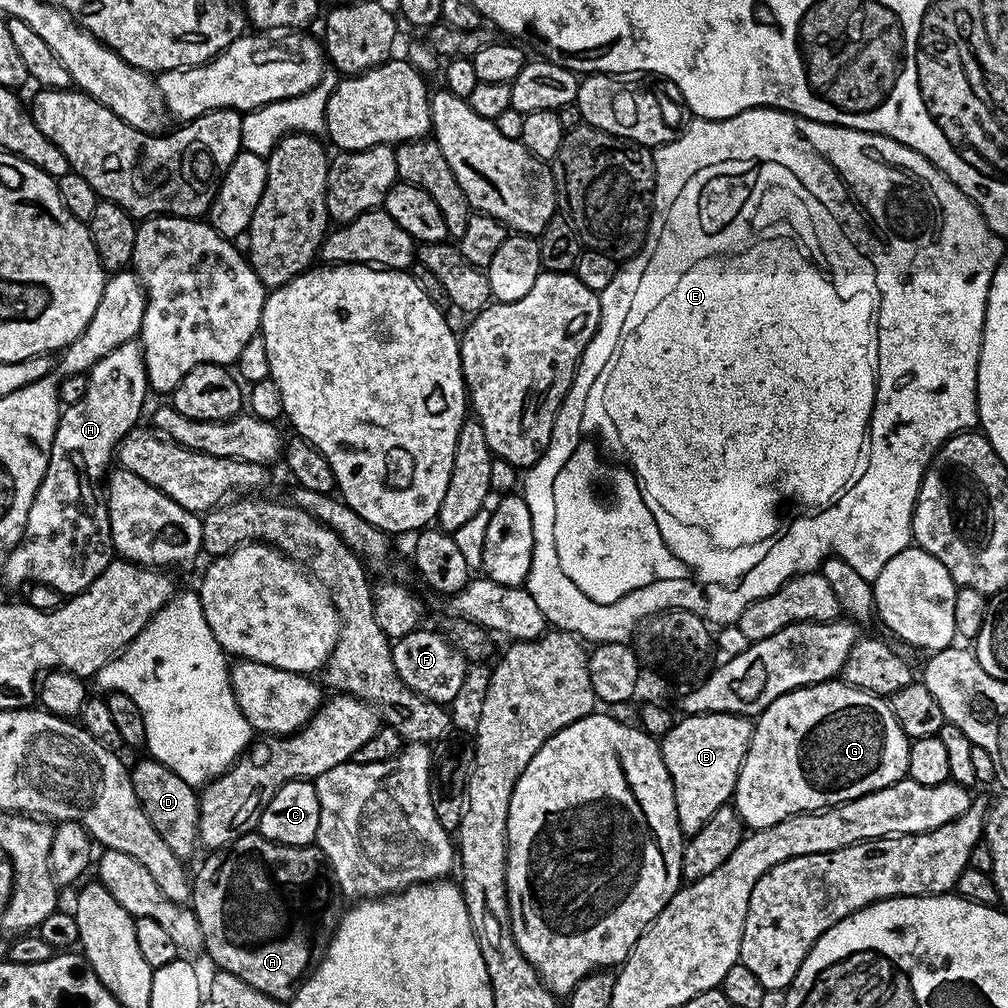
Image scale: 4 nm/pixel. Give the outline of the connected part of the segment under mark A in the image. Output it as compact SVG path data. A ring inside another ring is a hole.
M253 830L207 855L204 865L194 872L190 901L204 939L203 951L208 952L219 971L242 978L246 986L270 998L291 1001L317 963L330 932L328 911L332 904L328 899L332 896L332 888L334 892L334 877L323 852L312 844L279 844Z

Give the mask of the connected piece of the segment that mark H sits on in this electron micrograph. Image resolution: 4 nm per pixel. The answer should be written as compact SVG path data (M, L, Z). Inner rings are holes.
M131 340L118 350L110 350L86 375L86 394L61 411L46 474L30 506L24 539L8 555L2 570L8 584L49 584L62 594L75 594L89 588L114 558L108 501L102 485L121 438L141 423L144 399L150 396L144 353L139 343Z

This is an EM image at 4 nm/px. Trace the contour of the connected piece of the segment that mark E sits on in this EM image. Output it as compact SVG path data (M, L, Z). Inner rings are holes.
M751 108L751 109L750 109L750 110L746 110L746 111L745 111L745 112L743 112L743 113L742 113L742 114L738 114L738 115L737 115L737 116L731 116L731 117L730 117L730 118L726 118L726 119L725 119L725 120L701 120L701 119L699 119L699 118L696 118L696 119L693 119L693 120L692 120L692 121L691 121L691 122L692 122L692 123L693 123L693 124L692 124L692 125L690 125L690 126L689 126L689 128L688 128L688 129L686 129L686 130L685 130L685 132L684 132L684 133L682 133L682 134L681 134L681 136L680 136L680 133L679 133L679 135L677 135L677 136L676 136L676 137L675 137L675 138L674 138L674 139L672 139L672 141L671 141L671 142L669 142L669 144L661 144L661 145L660 145L660 147L659 147L659 148L657 148L657 149L655 149L655 152L654 152L654 159L655 159L655 161L656 161L656 191L655 191L655 192L653 192L653 194L652 194L652 211L651 211L651 213L650 213L650 219L649 219L649 222L648 222L648 236L647 236L647 237L646 237L646 238L645 238L645 240L644 240L644 245L643 245L643 246L642 246L642 247L640 247L640 250L639 250L639 252L637 252L637 253L636 253L636 255L635 255L635 256L632 256L632 257L630 257L630 259L629 259L629 260L626 260L626 261L623 261L623 263L621 263L621 264L620 264L620 265L619 265L619 267L617 267L617 270L616 270L616 273L615 273L615 274L614 274L614 278L613 278L613 280L611 280L611 282L610 282L610 286L606 286L606 290L602 290L602 291L601 291L601 292L600 292L600 293L599 293L599 294L598 294L598 295L599 295L599 297L600 297L600 325L599 325L599 326L598 326L598 330L597 330L597 331L596 331L596 333L595 333L595 334L594 334L594 338L590 338L590 342L589 342L589 343L588 343L588 345L587 345L587 346L586 346L586 350L585 350L585 351L584 351L584 352L583 352L583 353L582 353L582 355L581 355L581 356L580 356L580 362L579 362L579 364L577 364L577 365L576 365L576 376L575 376L575 377L574 377L574 378L573 378L573 380L572 380L572 385L571 385L571 386L570 386L570 390L569 390L569 391L568 391L568 393L567 393L567 394L566 394L566 395L565 395L565 396L564 396L564 401L562 401L562 402L561 402L561 403L560 403L560 409L559 409L559 410L558 410L558 414L557 414L557 415L556 415L556 421L555 421L555 422L554 422L554 430L553 430L553 431L552 431L552 437L551 437L551 438L550 438L550 446L546 446L546 450L545 450L545 451L544 451L544 453L543 453L543 454L542 454L542 458L538 458L538 462L537 462L537 463L536 463L536 464L534 464L534 465L532 465L532 467L531 467L531 468L529 468L529 469L527 469L527 472L526 472L526 475L525 475L525 476L528 476L528 477L526 477L526 478L525 478L525 480L524 480L524 477L523 477L523 480L522 480L522 495L523 495L523 497L524 497L524 501L525 501L525 502L526 502L526 506L530 506L530 514L531 514L531 515L532 515L532 529L533 529L533 530L534 530L534 550L533 550L533 551L532 551L532 565L531 565L531 566L530 566L530 570L529 570L529 571L528 571L528 579L527 579L527 581L526 581L526 587L527 587L527 589L528 589L528 592L529 592L529 594L531 594L531 596L533 596L533 598L535 598L535 600L536 600L536 601L537 601L537 602L538 602L538 608L539 608L539 609L540 609L540 610L542 610L542 612L543 612L543 614L544 614L544 619L545 619L545 621L547 621L547 623L548 623L548 624L549 624L549 625L551 625L551 627L552 627L552 628L553 628L553 629L556 629L556 630L559 630L559 631L562 631L562 632L571 632L571 633L573 633L573 634L575 634L575 635L576 635L576 636L577 636L577 637L579 637L579 639L580 639L580 640L581 640L581 641L584 641L584 642L589 642L589 641L588 641L588 640L592 640L592 641L591 641L591 642L595 642L595 643L596 643L596 644L605 644L605 643L606 643L606 642L628 642L628 641L631 641L631 640L632 640L632 639L633 639L633 637L635 637L635 635L636 635L636 633L637 633L637 631L638 631L638 629L639 629L639 627L640 627L640 625L641 625L641 623L642 623L642 622L643 622L643 621L645 621L645 620L647 620L647 619L648 619L648 617L649 617L649 616L658 616L658 615L660 615L660 613L662 613L662 612L667 612L667 611L669 611L669 610L675 610L675 609L678 609L678 608L681 608L681 609L682 609L682 610L686 610L686 611L687 611L687 612L696 612L696 613L698 613L698 615L700 615L700 616L702 616L702 617L704 617L704 619L705 619L705 620L707 620L707 621L709 621L709 622L711 622L711 623L712 623L712 624L713 624L713 625L716 625L716 626L732 626L732 625L735 625L735 624L736 624L736 623L737 623L737 621L739 621L739 619L740 619L740 616L741 616L741 614L743 614L743 613L744 613L744 611L745 611L745 610L746 610L746 606L750 606L750 605L751 605L751 604L753 604L753 603L754 603L754 602L758 602L758 601L759 601L759 600L761 600L761 599L762 599L762 598L766 598L766 597L767 597L767 596L769 596L769 595L770 595L770 594L774 594L774 593L775 593L775 592L777 592L777 591L778 591L778 590L779 590L779 589L780 589L780 588L781 588L781 586L782 586L782 585L783 585L783 584L784 584L784 583L785 583L785 582L787 582L787 580L790 580L790 579L792 579L792 577L793 577L793 576L800 576L800 575L801 575L801 574L802 574L802 573L803 573L803 572L814 572L814 571L817 571L817 569L819 569L819 568L820 568L820 567L821 567L821 565L823 565L823 563L824 563L824 561L825 561L825 560L830 560L830 559L833 559L833 558L835 558L835 559L838 559L838 560L841 560L841 561L842 561L842 562L850 562L850 566L854 566L854 570L858 570L858 574L862 574L862 578L866 578L866 579L867 579L867 580L869 580L869 581L870 581L870 582L872 582L872 581L875 581L875 579L876 579L876 577L877 577L877 576L880 576L880 575L881 575L881 574L882 574L882 566L886 566L886 562L890 562L890 558L894 558L894 554L898 554L898 553L899 553L899 552L901 552L901 551L902 551L902 550L906 550L906 549L907 549L907 548L908 548L908 547L909 547L909 546L910 546L910 545L911 545L911 544L912 544L912 543L913 543L913 539L912 539L912 515L913 515L913 514L914 514L914 506L915 506L915 505L916 505L916 499L917 499L917 498L918 498L918 490L919 490L919 489L920 489L920 483L921 483L921 482L922 482L922 478L923 478L923 477L924 477L924 472L925 472L925 470L927 470L927 469L928 469L928 464L929 464L929 462L930 462L930 461L931 461L931 460L932 460L932 459L933 459L933 458L934 458L934 457L936 457L936 451L938 451L938 449L939 449L939 448L941 448L941 446L942 446L942 445L943 445L943 444L945 444L945 443L946 443L946 441L948 441L948 440L949 440L949 438L951 438L951 437L952 437L952 436L956 436L956 435L958 435L958 434L959 434L959 432L967 432L967 431L969 431L969 430L972 430L972 429L975 429L975 428L976 428L976 427L977 427L977 425L979 425L979 422L980 422L980 411L979 411L979 410L978 410L978 398L977 398L977 397L976 397L976 391L977 391L977 390L978 390L978 362L979 362L979 361L980 361L980 347L981 347L981 346L982 346L982 338L983 338L983 337L984 337L984 319L985 319L985 318L986 318L986 306L987 306L987 305L988 305L988 295L989 295L989 294L990 294L990 282L991 282L991 281L992 281L992 279L993 279L993 278L994 278L994 274L995 274L995 273L996 273L996 268L997 268L997 266L999 266L999 264L1000 264L1000 260L1001 260L1001 259L1002 259L1002 257L1003 257L1003 256L1005 256L1005 255L1006 255L1006 248L1004 248L1004 244L1005 244L1005 241L1004 241L1004 240L1003 240L1003 239L1001 239L1001 237L999 237L999 236L997 236L997 234L996 234L996 232L995 232L995 230L994 230L994 229L993 229L993 228L992 228L992 227L990 227L990 225L989 225L989 224L988 224L988 219L987 219L987 218L985 218L985 216L983 216L983 214L981 214L981 212L980 212L980 208L979 208L979 206L978 206L978 205L977 205L977 204L975 204L975 203L974 203L974 201L973 201L973 200L972 200L972 199L970 199L970 198L969 198L969 196L967 196L967 194L966 194L966 193L964 193L964 191L962 191L962 190L961 190L961 189L960 189L960 188L959 188L959 187L958 187L958 186L954 186L954 185L953 185L953 184L951 184L951 182L950 182L950 181L948 181L948 180L947 180L947 178L946 178L946 177L945 177L945 176L943 176L943 174L941 174L941 172L940 172L940 171L939 171L939 170L937 170L937 169L936 169L936 167L935 167L935 166L933 166L933 164L932 164L932 163L930 163L930 162L929 162L929 161L928 161L928 159L927 159L927 158L925 158L925 156L923 156L923 155L922 155L922 154L918 154L918 153L917 153L917 152L916 152L916 151L914 151L914 150L913 150L913 149L912 149L912 148L907 148L907 146L906 146L906 145L904 145L904 144L900 144L900 143L898 143L898 142L897 142L897 141L896 141L896 140L891 140L891 139L890 139L890 138L889 138L889 136L879 136L879 134L877 134L877 133L876 133L876 132L859 132L859 131L858 131L858 130L854 130L854 129L853 129L853 128L843 128L843 127L842 127L842 126L838 126L838 125L837 125L837 124L823 124L823 123L822 123L822 122L818 122L818 121L817 121L817 120L807 120L807 118L806 118L806 117L804 117L804 116L797 116L797 115L795 115L795 114L793 114L793 113L791 113L791 112L782 112L782 111L780 111L780 109L779 109L779 108ZM564 472L568 472L568 474L572 474L572 476L576 476L576 472L580 472L580 484L584 484L584 486L586 486L586 488L588 488L588 494L590 494L590 496L592 496L592 500L594 500L594 502L596 502L596 504L598 504L598 506L600 506L600 508L604 508L604 510L608 510L608 512L610 512L610 514L612 514L612 516L608 516L608 524L600 524L600 528L596 528L596 524L592 524L592 528L588 528L588 530L584 530L584 522L578 522L578 518L576 518L576 512L572 512L572 510L574 510L574 508L572 508L572 506L574 506L574 504L572 504L572 494L568 494L568 496L566 496L566 494L562 494L562 520L558 520L558 516L560 516L560 512L558 512L558 508L556 508L556 482L558 482L558 478L560 478L560 476L562 476L562 474L564 474Z

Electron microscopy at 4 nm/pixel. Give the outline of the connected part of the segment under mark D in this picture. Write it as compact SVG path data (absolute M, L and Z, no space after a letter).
M143 758L136 765L131 765L130 775L134 794L146 814L150 818L150 826L162 834L162 842L174 850L174 854L181 858L189 858L198 849L200 831L198 818L200 817L200 798L197 789L191 784L182 782L174 770L170 770L162 762L151 758Z

